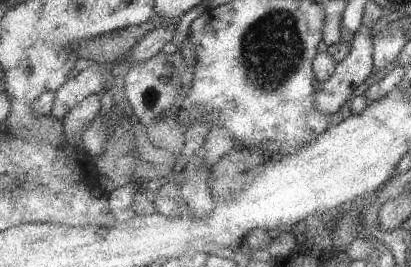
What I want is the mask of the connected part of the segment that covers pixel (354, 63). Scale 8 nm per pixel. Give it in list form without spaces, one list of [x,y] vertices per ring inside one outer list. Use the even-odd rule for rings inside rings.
[[[359,31],[355,33],[349,55],[337,64],[335,73],[328,80],[318,81],[318,90],[314,95],[315,107],[328,116],[339,113],[345,104],[350,103],[351,99],[365,88],[367,77],[373,77],[371,73],[374,73],[374,39],[367,31]]]

